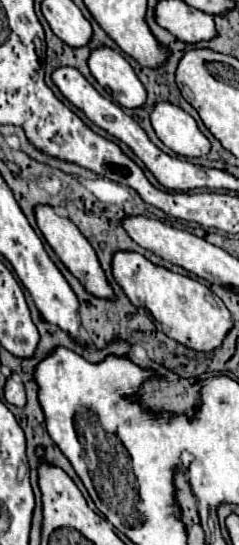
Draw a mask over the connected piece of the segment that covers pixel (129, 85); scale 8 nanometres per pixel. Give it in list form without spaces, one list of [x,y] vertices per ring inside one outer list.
[[[102,47],[92,51],[88,59],[96,81],[110,93],[112,101],[126,109],[138,109],[146,103],[146,89],[136,77],[130,63],[116,51]]]

